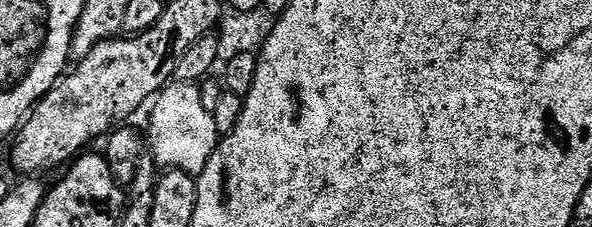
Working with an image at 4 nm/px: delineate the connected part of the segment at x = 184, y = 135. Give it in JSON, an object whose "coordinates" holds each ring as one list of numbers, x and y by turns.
{"coordinates":[[172,82,154,97,150,105,149,152,154,156,156,165,167,170,176,168,194,177,198,177,199,173,205,170,221,139,214,115,209,111,209,104,203,101,199,88,198,83]]}

